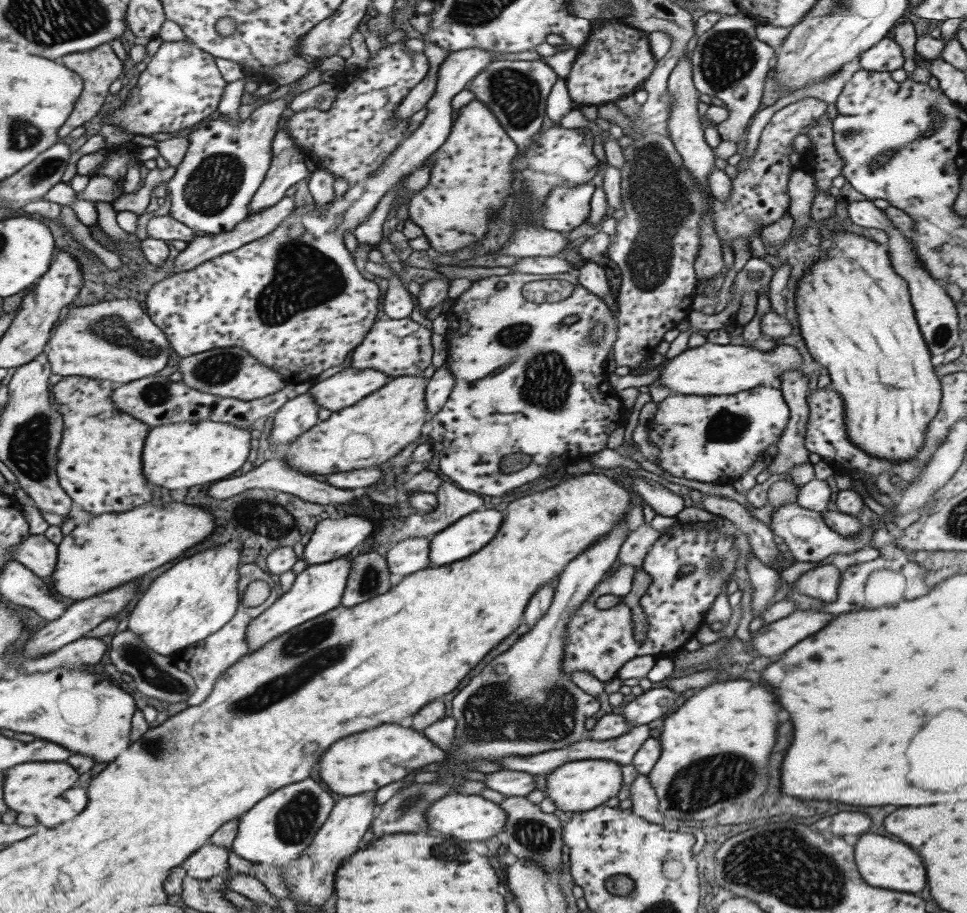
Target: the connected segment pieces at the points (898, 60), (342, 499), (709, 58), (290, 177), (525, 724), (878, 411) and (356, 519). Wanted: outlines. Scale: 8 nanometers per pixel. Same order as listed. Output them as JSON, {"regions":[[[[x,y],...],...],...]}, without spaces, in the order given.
{"regions":[[[[885,36],[875,46],[863,50],[858,63],[863,71],[890,73],[903,66],[903,56],[899,45]]],[[[278,456],[277,458],[264,461],[258,467],[253,467],[250,471],[245,472],[245,474],[241,474],[241,476],[215,482],[215,484],[207,490],[207,496],[209,496],[209,498],[215,498],[215,500],[223,500],[223,498],[231,498],[233,494],[239,494],[239,492],[243,492],[243,490],[249,488],[277,490],[298,496],[299,499],[307,502],[314,502],[315,504],[333,504],[333,506],[351,502],[351,500],[355,498],[355,492],[357,492],[353,489],[338,489],[325,482],[319,482],[309,475],[303,474],[301,471],[289,466],[285,458]]],[[[741,11],[721,18],[703,32],[691,52],[690,69],[693,86],[699,94],[717,98],[729,113],[723,122],[715,127],[721,140],[737,144],[747,129],[747,122],[754,116],[763,96],[762,86],[765,74],[771,69],[775,54],[773,49],[755,37],[757,22]]],[[[280,128],[271,143],[271,163],[265,178],[251,197],[247,215],[254,215],[268,206],[273,206],[289,187],[310,177],[312,173],[311,166],[304,163],[305,156],[301,154],[300,146],[287,138],[285,130]]],[[[622,518],[595,544],[569,561],[557,578],[547,613],[453,696],[450,702],[451,717],[456,721],[454,744],[443,750],[449,758],[463,762],[483,759],[495,762],[501,757],[555,750],[584,737],[583,722],[599,710],[599,702],[579,689],[564,673],[563,634],[569,617],[615,562],[625,532],[627,527]]],[[[837,232],[831,238],[831,249],[827,249],[820,255],[817,266],[805,269],[797,281],[797,290],[794,294],[794,305],[797,315],[799,332],[807,352],[811,358],[827,370],[830,382],[828,387],[839,393],[843,401],[844,427],[849,441],[858,446],[862,451],[878,459],[899,462],[912,459],[923,444],[927,423],[936,415],[941,396],[939,378],[937,378],[934,367],[929,363],[930,354],[927,345],[921,336],[918,324],[916,323],[913,307],[910,303],[909,291],[906,281],[898,274],[895,274],[888,257],[888,251],[879,248],[879,244],[871,242],[868,238],[851,234],[851,232]]],[[[358,515],[322,519],[303,545],[302,560],[308,566],[357,552],[357,544],[369,538],[372,528],[367,517]]]]}

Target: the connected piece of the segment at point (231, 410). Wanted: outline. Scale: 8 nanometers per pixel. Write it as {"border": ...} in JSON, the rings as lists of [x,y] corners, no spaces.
{"border":[[[152,375],[119,386],[111,394],[111,400],[121,412],[127,412],[128,415],[133,416],[149,428],[169,423],[199,422],[200,420],[229,422],[239,428],[249,428],[257,418],[274,414],[284,402],[305,393],[310,386],[311,384],[307,381],[286,383],[281,390],[269,397],[245,402],[236,398],[221,398],[209,393],[202,393],[189,388],[182,381],[172,382],[165,376]]]}

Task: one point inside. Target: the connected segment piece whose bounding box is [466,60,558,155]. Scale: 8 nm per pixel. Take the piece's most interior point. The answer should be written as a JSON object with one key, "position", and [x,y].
{"position":[515,91]}

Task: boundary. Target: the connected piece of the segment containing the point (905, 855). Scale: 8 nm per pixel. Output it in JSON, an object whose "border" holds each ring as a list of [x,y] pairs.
{"border":[[[863,834],[863,836],[859,836],[859,840],[855,842],[853,848],[855,848],[853,854],[855,854],[857,872],[863,878],[863,882],[867,882],[869,886],[915,894],[915,892],[923,890],[923,886],[927,884],[925,868],[923,868],[919,856],[901,842],[893,842],[889,838],[877,836],[877,834]]]}

